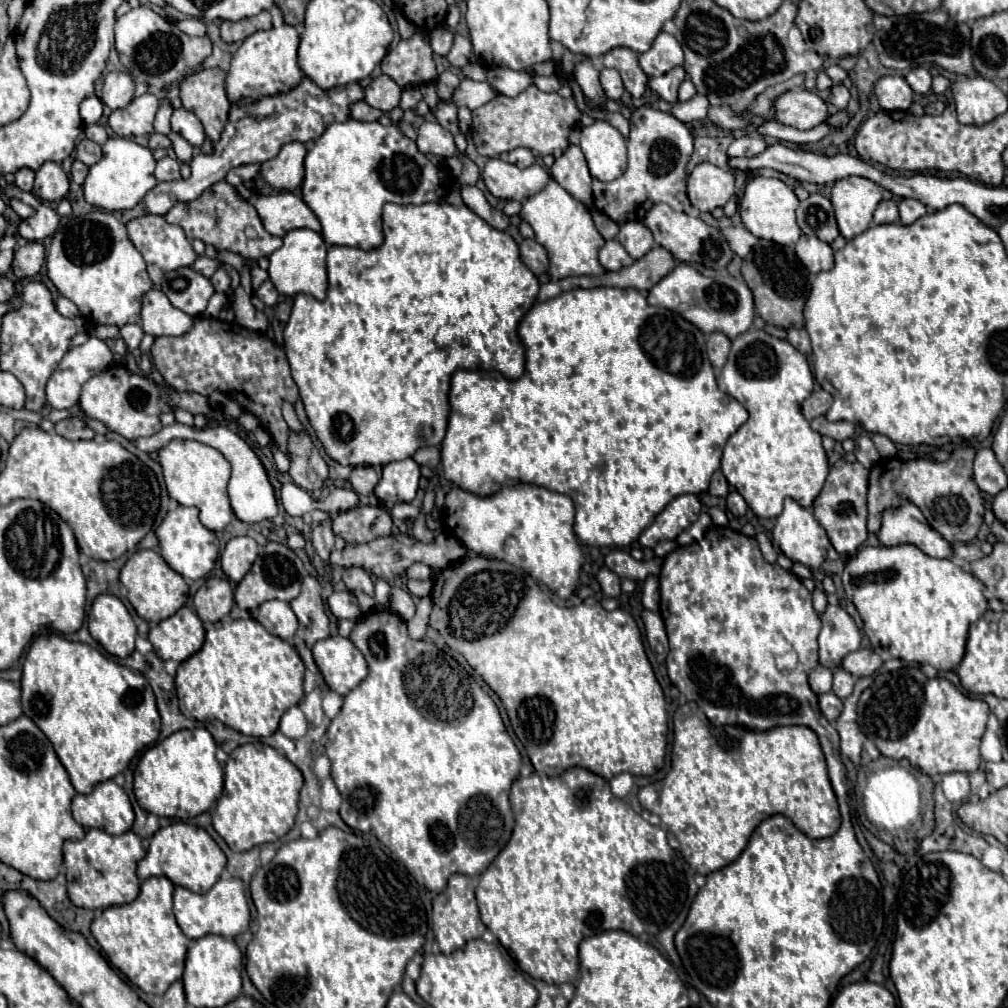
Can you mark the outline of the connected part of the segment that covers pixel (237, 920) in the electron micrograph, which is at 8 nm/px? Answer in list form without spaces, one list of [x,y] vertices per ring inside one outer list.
[[[224,875],[204,895],[194,893],[186,887],[176,887],[174,889],[174,915],[182,933],[190,939],[200,939],[208,933],[222,935],[222,937],[236,937],[244,933],[250,923],[250,909],[244,895],[244,883],[238,877]]]

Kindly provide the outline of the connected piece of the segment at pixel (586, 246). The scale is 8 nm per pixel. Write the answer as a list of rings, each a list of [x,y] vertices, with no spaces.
[[[550,179],[542,191],[538,191],[522,203],[520,219],[530,223],[530,227],[536,233],[534,239],[546,249],[550,261],[548,275],[552,281],[574,275],[600,277],[606,273],[598,261],[598,251],[604,245],[604,237],[598,233],[590,211],[584,203],[566,193],[566,189],[562,189],[554,179]]]

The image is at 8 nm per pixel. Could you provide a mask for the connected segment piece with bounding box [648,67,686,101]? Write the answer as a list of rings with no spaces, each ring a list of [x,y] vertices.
[[[674,67],[670,73],[666,73],[662,77],[650,77],[648,87],[652,89],[652,93],[658,93],[662,99],[676,101],[678,85],[684,81],[684,77],[686,77],[684,67]]]

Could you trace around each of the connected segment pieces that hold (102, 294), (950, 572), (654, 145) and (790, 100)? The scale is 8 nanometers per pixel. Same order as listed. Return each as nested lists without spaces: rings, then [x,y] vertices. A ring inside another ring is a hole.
[[[94,211],[84,217],[66,219],[58,227],[52,237],[52,245],[46,257],[46,269],[50,281],[56,285],[58,293],[68,297],[80,309],[80,317],[94,325],[126,325],[126,323],[140,323],[140,299],[146,291],[152,289],[152,281],[146,273],[146,263],[136,247],[130,243],[126,235],[126,227],[110,213]]]
[[[916,545],[860,549],[848,559],[842,583],[846,597],[856,605],[864,621],[864,633],[868,635],[872,648],[888,647],[892,657],[910,663],[930,663],[938,671],[954,669],[962,661],[968,627],[988,609],[988,601],[982,595],[982,583],[972,573],[954,565],[952,559],[930,557]]]
[[[650,105],[636,107],[630,117],[630,137],[628,137],[628,167],[626,171],[608,183],[598,179],[592,181],[594,205],[598,211],[608,215],[616,223],[638,221],[640,215],[662,201],[674,211],[690,211],[690,201],[686,197],[686,163],[692,155],[692,133],[678,121],[672,113],[654,109]],[[638,207],[638,213],[636,213]]]
[[[792,89],[782,93],[774,99],[772,109],[776,121],[796,129],[812,129],[828,117],[826,101],[808,89]]]

